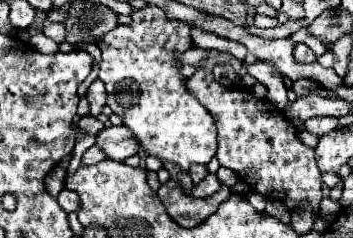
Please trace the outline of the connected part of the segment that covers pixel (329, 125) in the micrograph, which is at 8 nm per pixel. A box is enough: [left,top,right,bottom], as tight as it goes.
[305,117,337,137]

